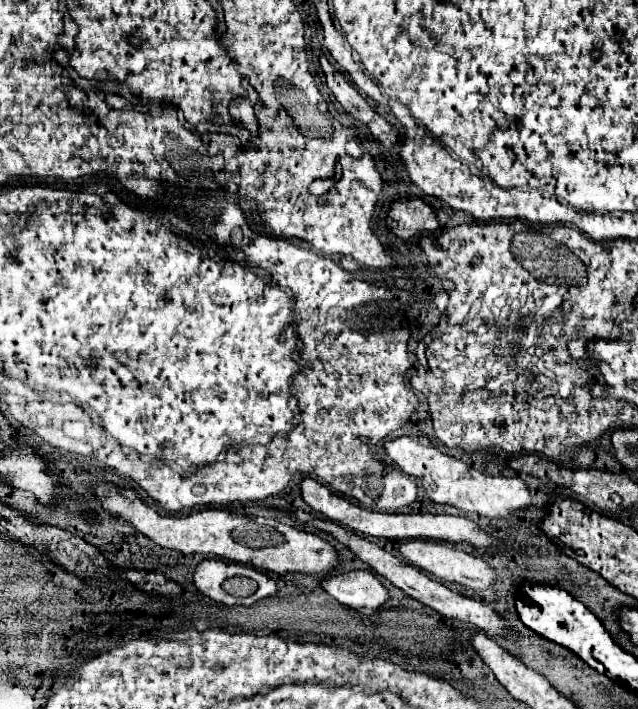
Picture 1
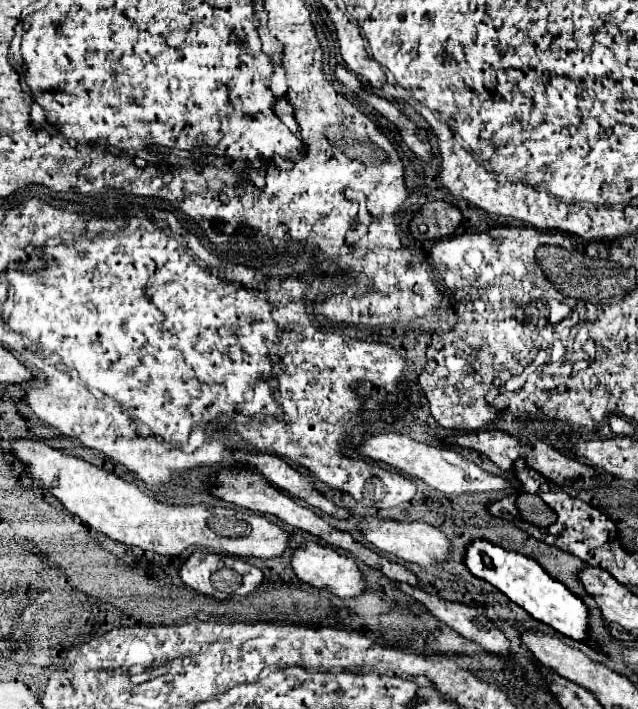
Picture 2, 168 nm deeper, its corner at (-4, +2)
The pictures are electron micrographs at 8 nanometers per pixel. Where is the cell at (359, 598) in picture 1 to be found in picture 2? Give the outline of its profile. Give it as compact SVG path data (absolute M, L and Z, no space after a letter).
M304 542L304 544L300 544L292 552L290 566L292 566L294 574L302 582L306 582L310 586L316 586L316 588L326 588L328 592L332 592L334 596L340 596L340 598L354 598L354 596L358 596L364 590L362 576L360 576L360 570L358 570L356 562L352 558L340 556L336 550L320 546L316 542Z

